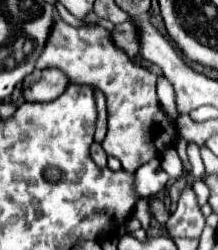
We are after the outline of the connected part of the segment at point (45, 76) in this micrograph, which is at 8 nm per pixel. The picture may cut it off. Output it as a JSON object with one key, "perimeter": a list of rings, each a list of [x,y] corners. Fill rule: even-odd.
{"perimeter":[[[57,68],[35,70],[23,80],[23,96],[27,102],[51,102],[59,98],[67,86],[69,80]]]}

